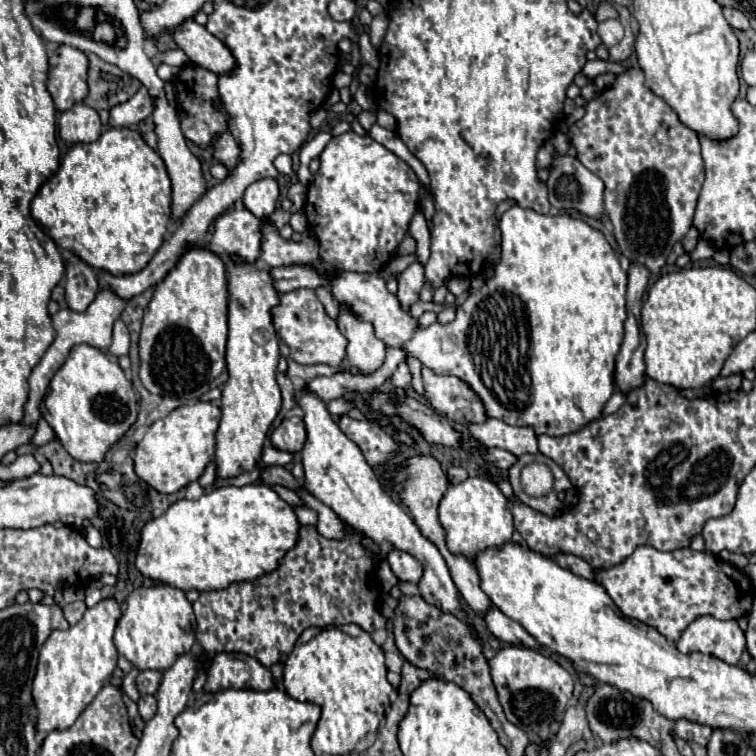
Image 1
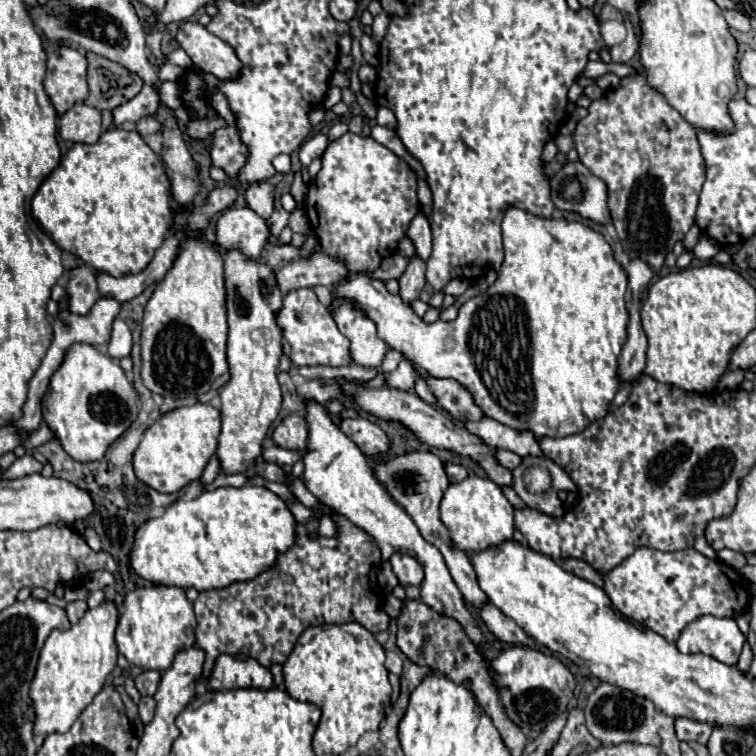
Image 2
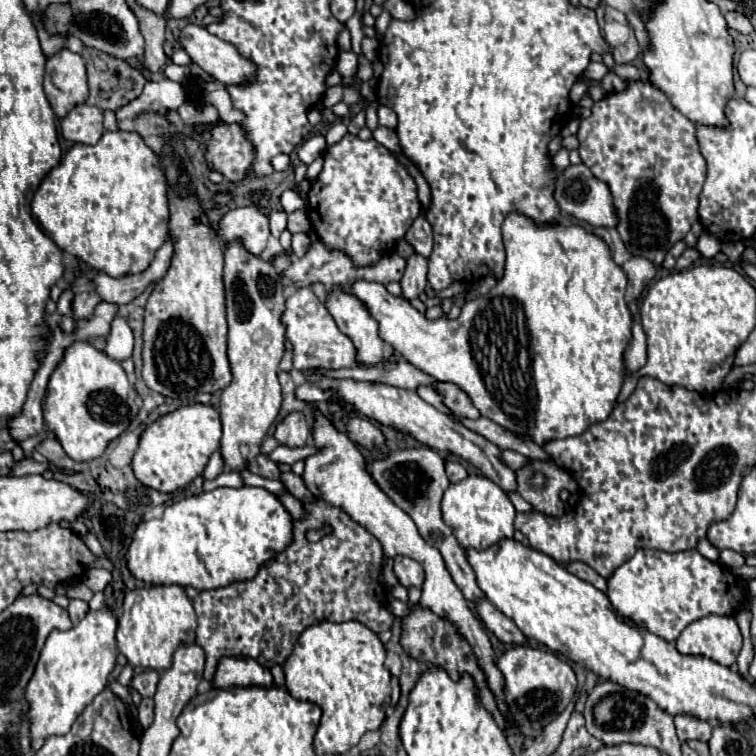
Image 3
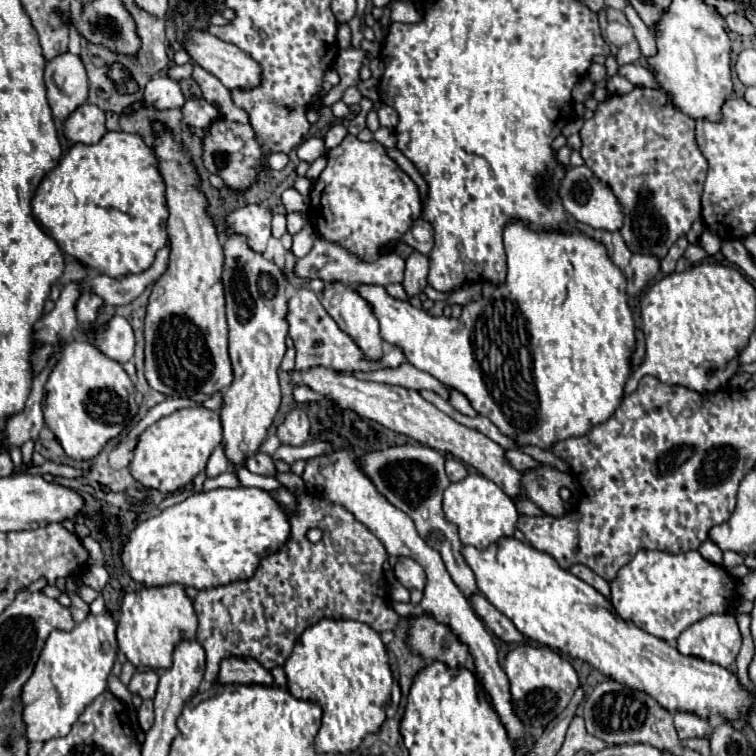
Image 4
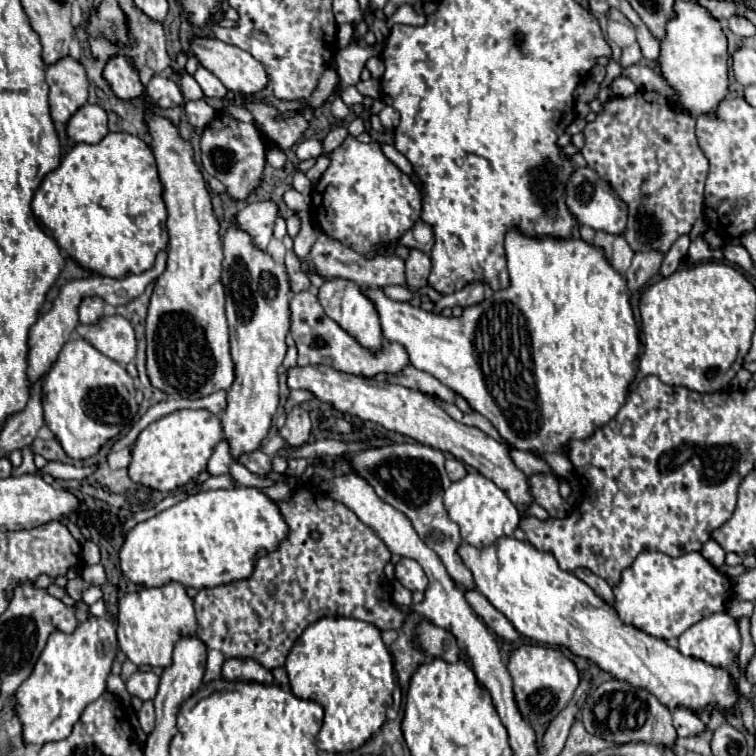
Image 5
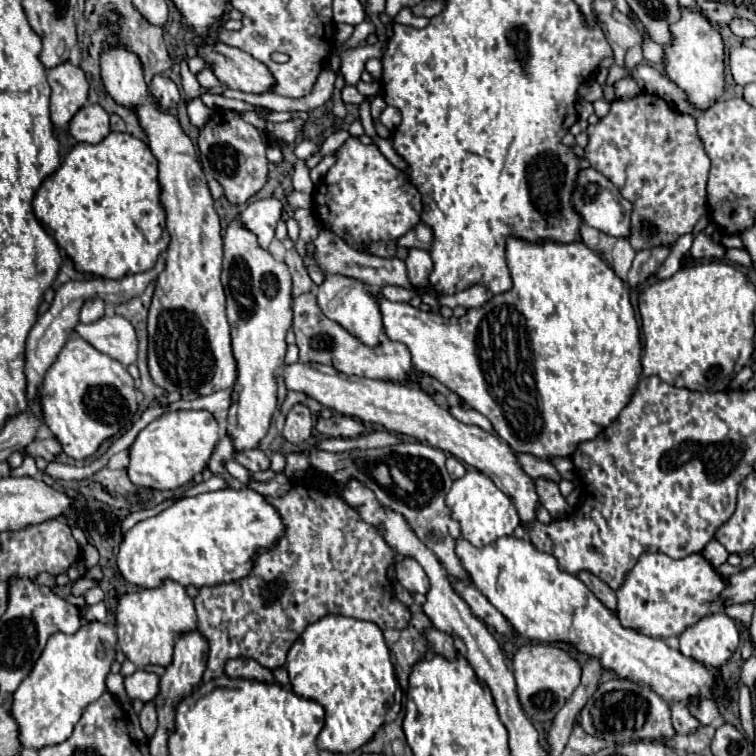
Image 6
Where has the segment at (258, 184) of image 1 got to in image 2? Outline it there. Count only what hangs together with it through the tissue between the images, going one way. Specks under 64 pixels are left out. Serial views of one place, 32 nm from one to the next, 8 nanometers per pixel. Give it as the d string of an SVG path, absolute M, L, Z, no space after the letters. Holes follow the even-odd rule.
M258 182L246 190L246 204L258 216L268 220L274 210L274 196L276 196L276 188L270 182Z

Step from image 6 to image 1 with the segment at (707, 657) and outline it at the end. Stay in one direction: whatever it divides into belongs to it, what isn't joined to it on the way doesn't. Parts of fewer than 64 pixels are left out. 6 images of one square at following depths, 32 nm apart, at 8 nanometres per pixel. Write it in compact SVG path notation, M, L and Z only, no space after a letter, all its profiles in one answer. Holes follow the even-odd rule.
M700 616L684 630L676 642L676 648L682 654L704 652L718 656L728 664L740 662L744 646L744 632L736 620L716 620L712 616Z

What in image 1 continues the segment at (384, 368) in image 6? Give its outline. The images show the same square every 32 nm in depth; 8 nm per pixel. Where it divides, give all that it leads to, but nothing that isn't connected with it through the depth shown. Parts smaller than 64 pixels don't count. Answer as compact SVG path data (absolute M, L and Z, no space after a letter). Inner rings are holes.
M310 288L292 290L280 296L280 306L272 310L272 322L276 326L276 334L290 348L290 358L298 364L328 364L340 366L346 360L346 344L348 340L340 334L336 322L324 312L322 302L316 292Z

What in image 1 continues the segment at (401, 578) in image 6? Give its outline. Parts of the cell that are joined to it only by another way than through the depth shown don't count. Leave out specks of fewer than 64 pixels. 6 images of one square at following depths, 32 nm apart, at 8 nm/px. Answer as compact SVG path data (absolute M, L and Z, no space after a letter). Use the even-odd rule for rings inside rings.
M390 550L386 556L386 562L390 564L390 568L398 580L408 580L408 582L416 584L422 578L422 564L408 552Z

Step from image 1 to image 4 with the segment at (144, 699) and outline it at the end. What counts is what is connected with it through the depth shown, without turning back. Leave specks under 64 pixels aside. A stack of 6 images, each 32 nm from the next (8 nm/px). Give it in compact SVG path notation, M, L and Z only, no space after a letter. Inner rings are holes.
M144 700L142 706L138 708L138 722L140 722L140 726L142 726L144 732L152 726L152 722L154 722L154 706L152 706L152 700Z

